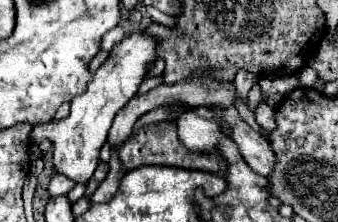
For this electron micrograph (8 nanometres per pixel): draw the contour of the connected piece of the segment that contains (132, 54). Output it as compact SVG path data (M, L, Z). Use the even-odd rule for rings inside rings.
M136 32L128 34L120 44L116 44L108 56L108 60L94 72L90 86L82 96L76 96L70 102L70 114L60 122L38 124L32 128L34 140L52 140L54 142L54 170L72 178L76 184L87 184L98 164L98 152L108 136L110 124L116 112L136 94L144 74L146 64L156 56L156 42L152 36Z

